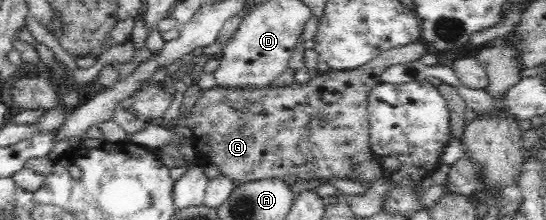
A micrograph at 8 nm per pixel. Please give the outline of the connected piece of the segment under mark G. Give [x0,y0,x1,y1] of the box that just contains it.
[170,40,435,186]

